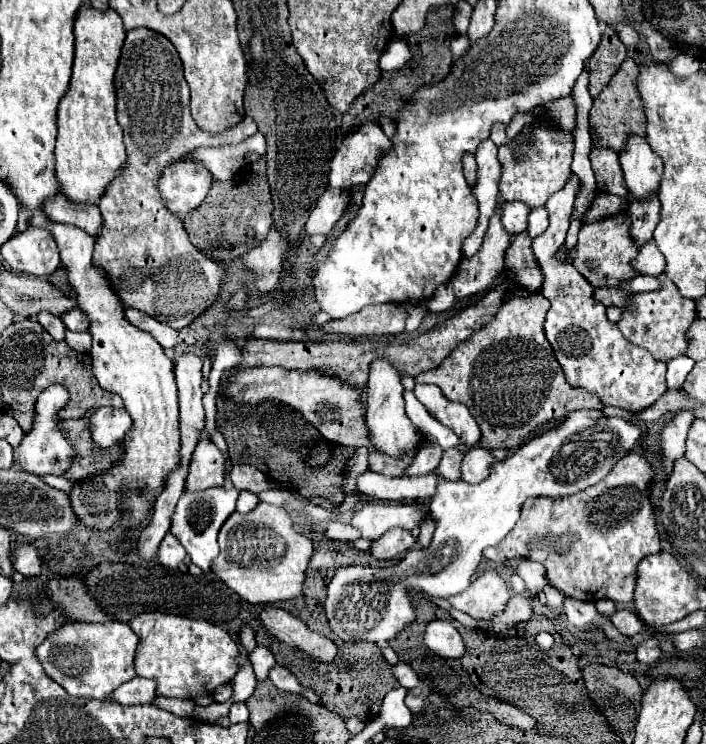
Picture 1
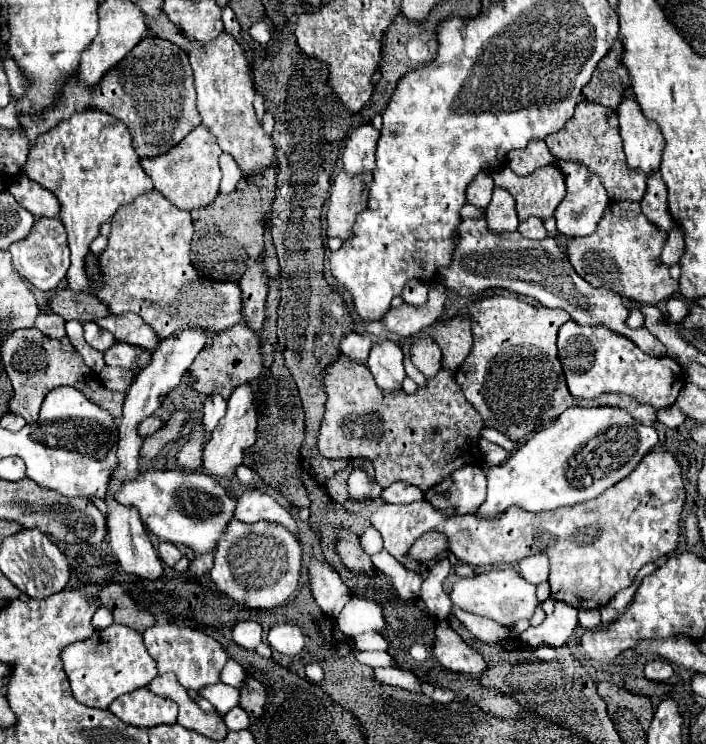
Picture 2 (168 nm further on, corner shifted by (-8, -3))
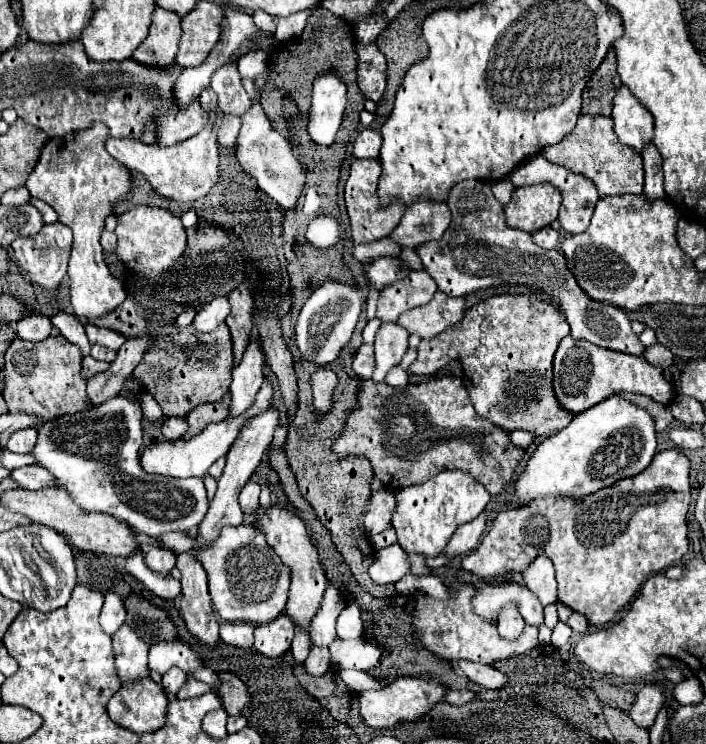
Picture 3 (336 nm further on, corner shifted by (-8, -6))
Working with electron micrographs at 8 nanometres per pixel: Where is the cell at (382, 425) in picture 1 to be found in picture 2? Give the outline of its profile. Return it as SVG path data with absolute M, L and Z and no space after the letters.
M381 341L371 347L367 367L383 391L397 391L405 379L403 351L393 341Z

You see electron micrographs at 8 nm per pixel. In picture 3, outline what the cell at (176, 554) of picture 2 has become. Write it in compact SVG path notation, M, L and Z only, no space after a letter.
M151 548L149 552L145 552L147 566L161 574L169 574L171 568L175 568L175 560L177 556L169 548Z

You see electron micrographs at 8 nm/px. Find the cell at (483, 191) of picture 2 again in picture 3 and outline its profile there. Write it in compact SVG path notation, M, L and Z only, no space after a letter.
M463 180L453 186L447 200L453 214L449 228L443 238L431 244L417 246L417 256L423 268L437 282L437 288L447 296L467 296L471 292L499 286L499 284L521 284L537 292L549 294L549 298L563 310L573 338L589 340L601 348L643 356L647 346L639 342L639 336L631 330L631 320L625 310L591 300L583 288L579 288L575 276L571 276L565 256L559 250L543 250L533 244L529 232L507 228L503 220L503 208L495 200L489 182Z

